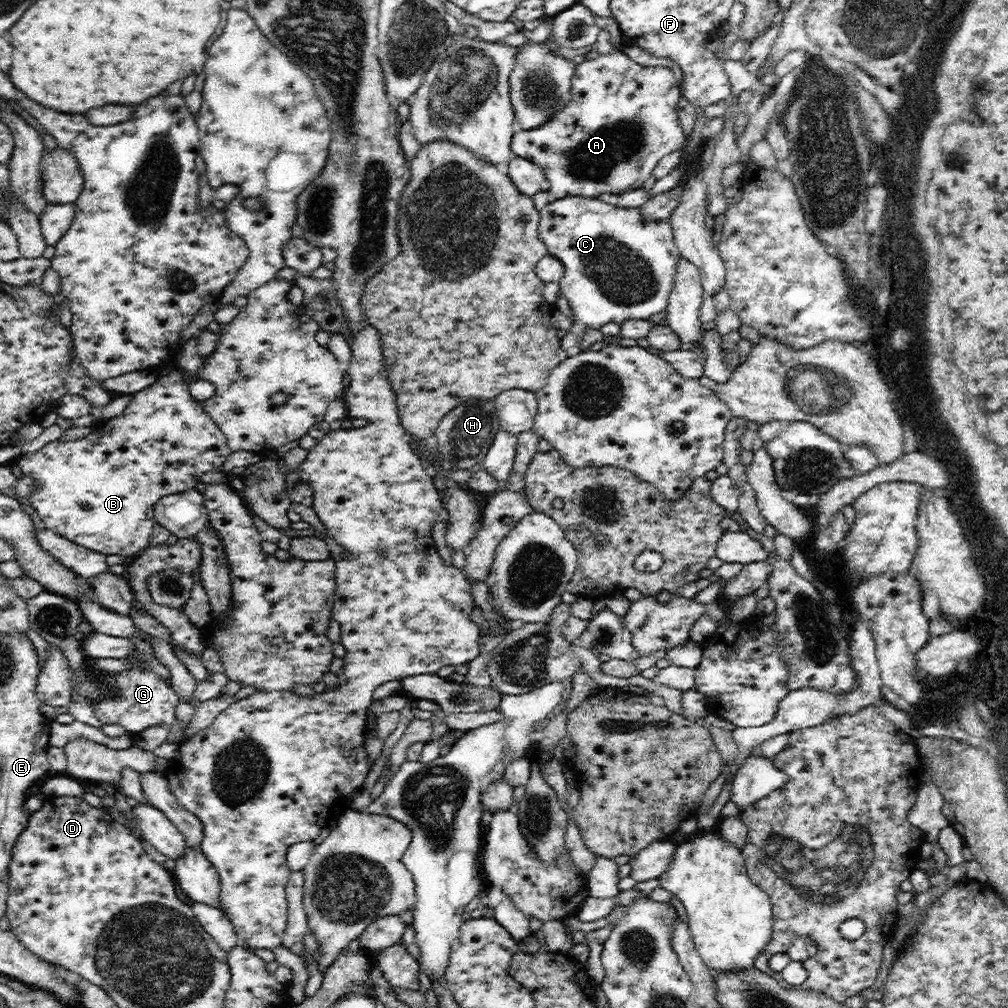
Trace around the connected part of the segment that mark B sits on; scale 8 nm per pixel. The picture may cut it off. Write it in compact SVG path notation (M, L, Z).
M176 371L167 377L160 377L153 385L134 394L134 398L130 400L124 413L106 421L102 430L94 430L89 436L76 440L76 442L50 442L36 452L20 455L15 463L20 466L22 473L34 475L34 479L38 481L39 489L32 494L29 502L36 514L42 518L46 529L71 542L76 542L86 549L94 550L106 556L120 555L131 559L151 544L153 526L157 523L153 511L156 501L161 496L193 488L203 473L220 470L219 467L227 460L229 454L231 454L231 450L227 446L226 436L222 433L222 430L218 429L218 426L214 425L212 418L203 410L203 402L198 402L191 396L188 385L184 385L182 375Z

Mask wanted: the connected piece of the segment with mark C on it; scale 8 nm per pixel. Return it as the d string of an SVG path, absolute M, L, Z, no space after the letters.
M568 197L561 201L551 200L551 202L541 210L539 234L541 234L542 240L546 243L549 252L554 256L557 256L565 266L565 275L562 277L559 285L561 286L560 292L562 293L562 296L568 299L572 314L572 324L567 328L567 335L562 338L561 348L567 351L568 357L573 357L577 353L580 340L584 334L586 334L586 330L600 330L600 328L606 326L608 322L616 322L621 325L626 321L641 321L642 319L650 320L654 314L660 314L660 312L667 310L678 257L681 255L674 238L674 223L672 223L672 220L664 218L660 221L648 220L644 214L642 214L641 206L623 207L619 204L612 205L599 200L597 197Z

